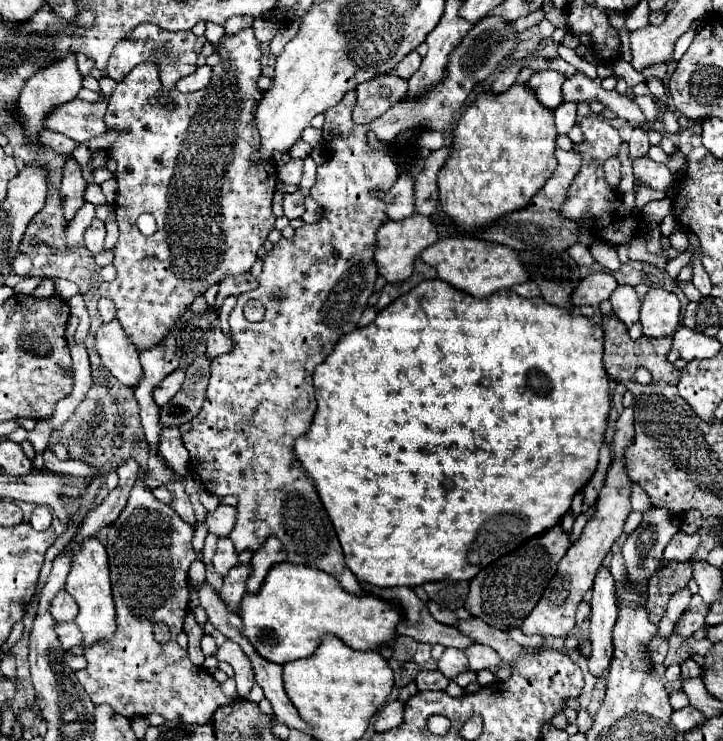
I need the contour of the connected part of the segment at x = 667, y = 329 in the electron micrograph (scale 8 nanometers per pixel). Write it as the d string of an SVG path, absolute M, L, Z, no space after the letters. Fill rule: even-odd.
M652 287L642 301L640 325L644 337L670 337L674 335L680 319L680 301L674 293L662 287Z

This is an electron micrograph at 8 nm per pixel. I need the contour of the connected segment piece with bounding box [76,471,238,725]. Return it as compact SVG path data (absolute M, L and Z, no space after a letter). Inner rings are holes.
M140 471L138 481L134 483L134 487L132 487L132 491L130 491L128 505L122 509L122 513L120 513L118 519L110 525L110 531L108 531L108 543L106 543L106 549L108 549L108 559L110 559L112 595L114 595L114 605L116 605L116 633L114 633L110 639L100 641L100 643L94 643L92 647L86 647L86 649L84 649L84 657L86 657L88 665L86 665L84 669L76 671L76 677L78 677L78 681L84 685L84 689L86 689L86 693L90 695L90 699L92 699L94 705L106 703L106 705L110 705L114 711L118 711L120 715L124 715L124 717L128 717L128 719L132 719L134 715L150 715L150 713L158 713L158 715L162 715L162 717L164 717L166 721L170 721L170 723L204 725L204 723L210 723L210 721L212 721L212 715L214 715L214 711L216 711L218 707L232 705L232 703L238 699L238 695L236 695L236 697L226 697L224 691L222 691L222 685L220 685L212 675L208 675L204 669L198 669L198 667L188 659L186 649L182 649L182 647L178 645L178 641L176 641L176 635L182 631L182 623L184 623L186 609L188 609L188 569L190 569L190 563L196 559L196 553L194 553L194 549L192 549L194 529L192 529L188 523L184 523L184 521L174 513L174 509L172 509L170 505L164 505L164 503L156 501L156 497L154 497L150 491L146 491L142 479L144 479L144 471ZM156 621L164 621L164 623L170 627L172 637L170 637L170 641L164 643L164 645L160 645L160 643L154 641L152 627L154 627Z

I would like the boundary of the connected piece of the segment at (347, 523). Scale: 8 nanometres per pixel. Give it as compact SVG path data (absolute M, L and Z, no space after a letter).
M440 279L420 283L408 295L396 299L384 311L380 311L372 325L368 325L364 329L354 329L350 335L342 337L338 341L338 345L334 347L334 351L330 353L330 357L322 365L318 365L316 371L314 371L314 389L316 389L318 411L314 415L310 431L306 435L302 435L300 439L296 439L294 451L296 451L296 457L302 461L304 469L312 475L312 479L316 483L318 495L320 495L320 499L322 499L322 503L324 503L324 507L326 507L326 511L328 511L328 515L332 519L332 525L336 529L336 535L340 539L340 545L342 545L342 551L344 551L344 561L346 561L348 569L360 581L376 585L376 587L400 587L400 585L418 587L418 585L424 585L428 581L444 581L444 579L468 581L480 569L484 569L488 563L496 561L498 557L506 555L508 551L514 551L520 543L524 543L524 541L528 541L528 539L532 539L536 535L542 535L542 533L550 531L552 527L556 527L562 521L562 517L568 513L568 509L572 505L572 497L592 479L592 475L596 471L596 465L598 465L598 453L600 453L600 447L604 443L604 435L606 435L606 427L608 427L608 413L610 413L610 379L608 379L608 375L604 371L604 365L602 365L602 353L604 353L604 329L602 329L602 325L594 323L588 317L570 315L566 309L546 303L542 297L524 299L524 297L516 295L514 291L510 291L510 289L500 289L496 293L492 293L490 297L478 301L478 299L472 299L472 297L452 289L448 283L444 283Z

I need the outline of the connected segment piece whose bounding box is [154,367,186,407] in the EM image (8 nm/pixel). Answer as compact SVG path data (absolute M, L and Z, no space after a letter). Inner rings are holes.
M176 369L176 371L172 371L156 389L154 389L154 401L162 407L162 405L166 405L178 391L180 391L180 387L182 387L182 383L184 383L184 373L186 373L186 369Z

